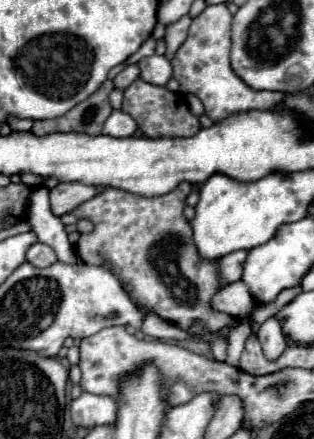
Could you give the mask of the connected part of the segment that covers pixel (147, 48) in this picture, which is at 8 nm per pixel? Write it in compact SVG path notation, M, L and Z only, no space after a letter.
M150 37L148 41L144 41L144 43L142 43L142 47L140 47L134 55L130 55L130 57L124 61L124 65L134 65L134 63L138 63L142 57L152 55L152 53L154 53L154 49L156 49L156 41Z

